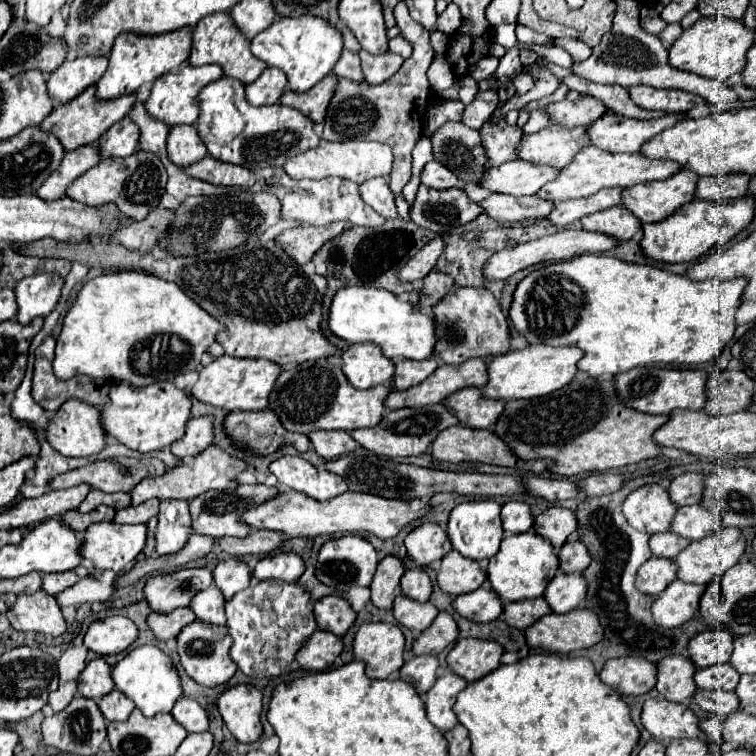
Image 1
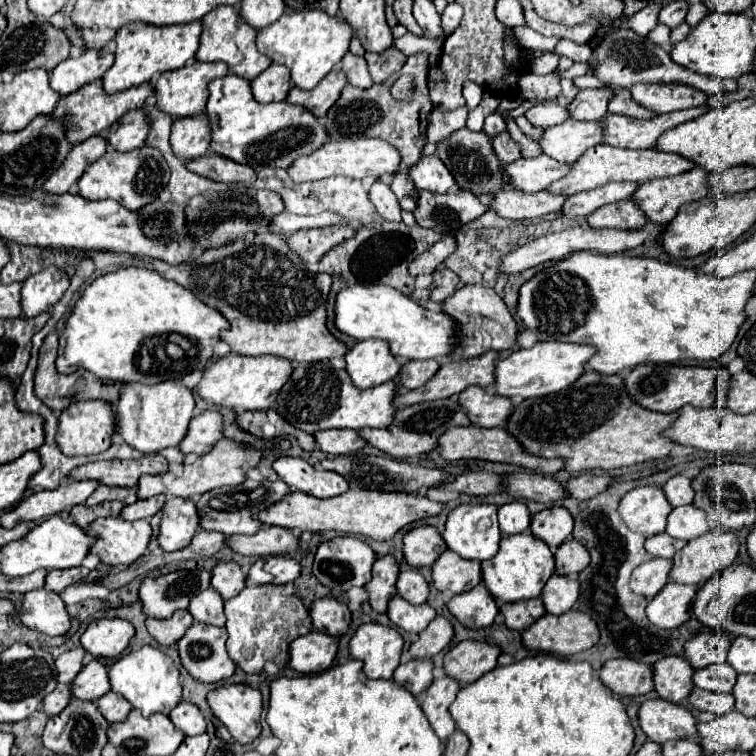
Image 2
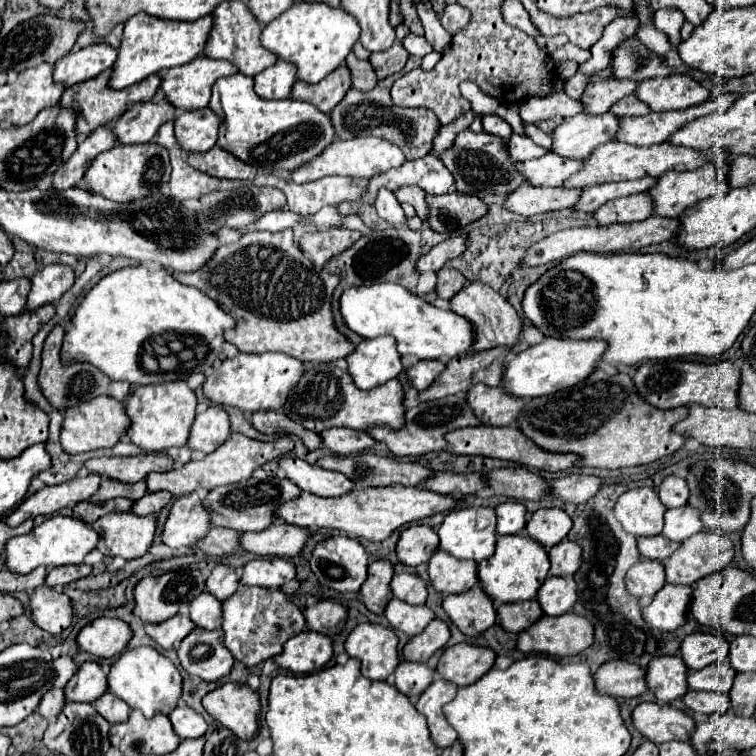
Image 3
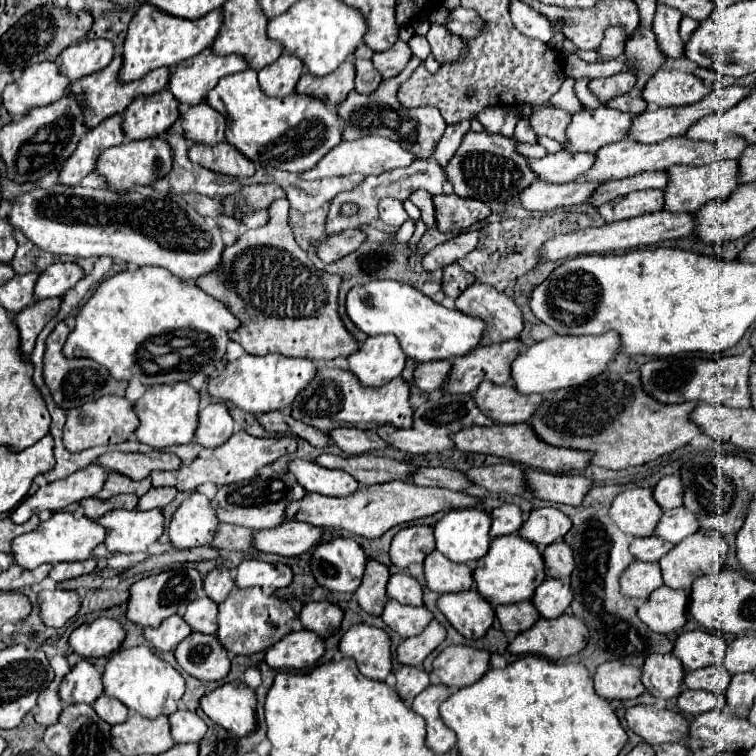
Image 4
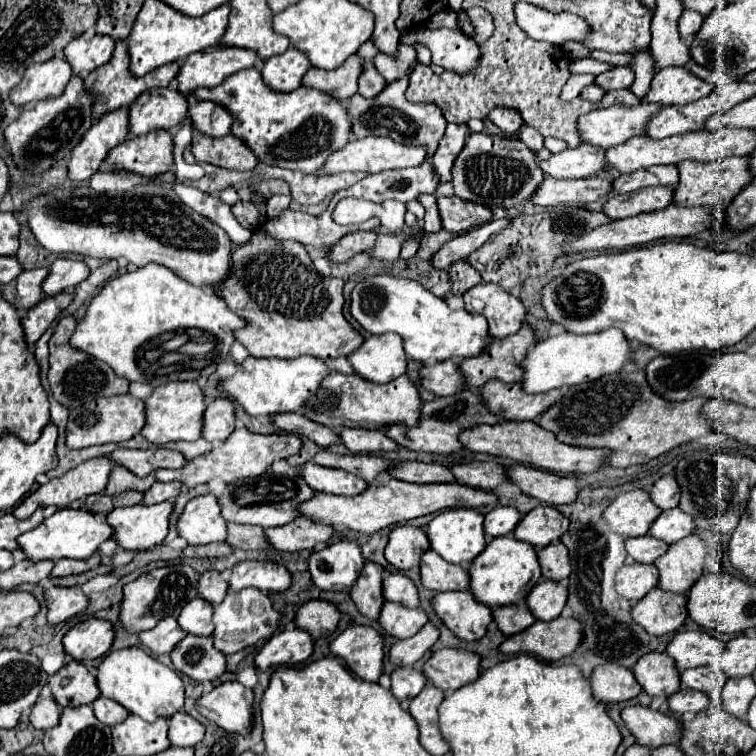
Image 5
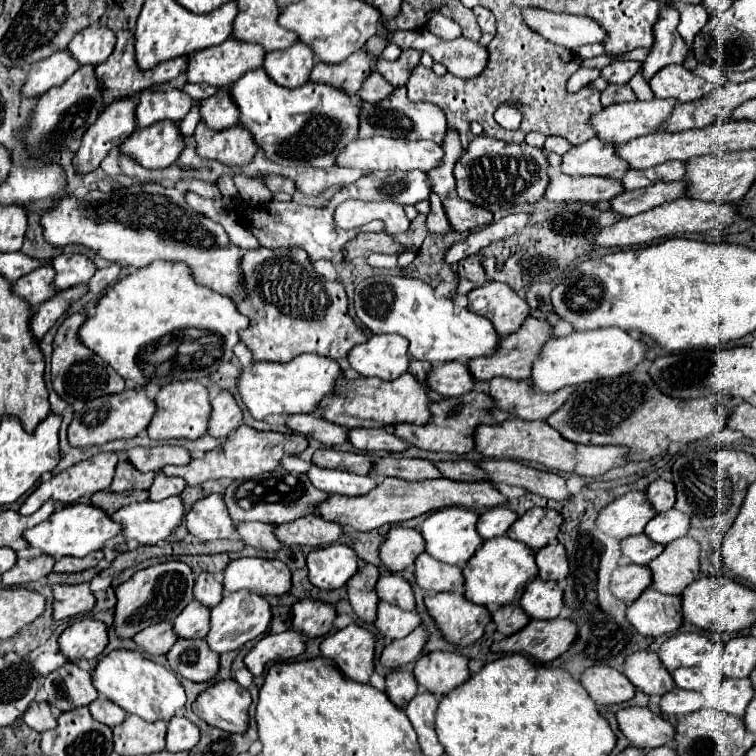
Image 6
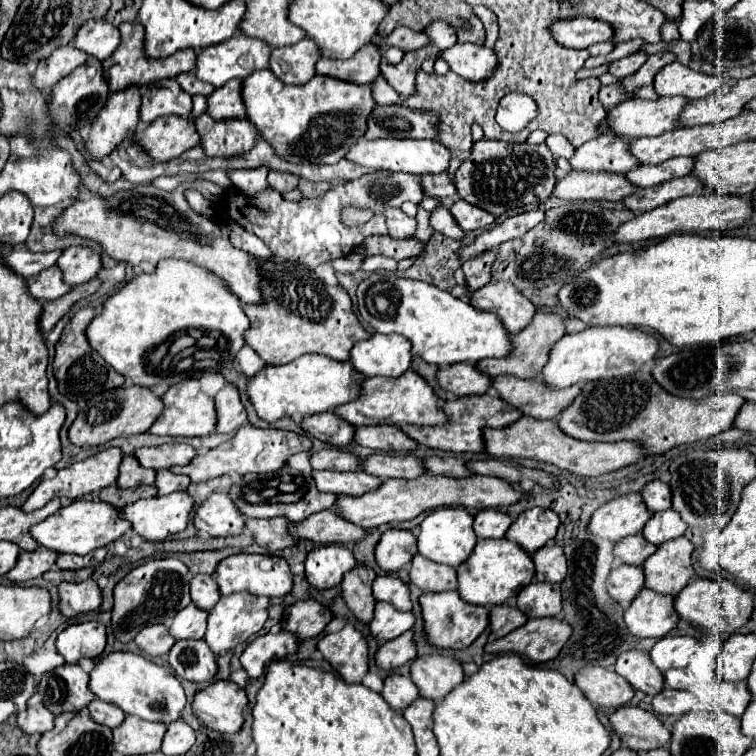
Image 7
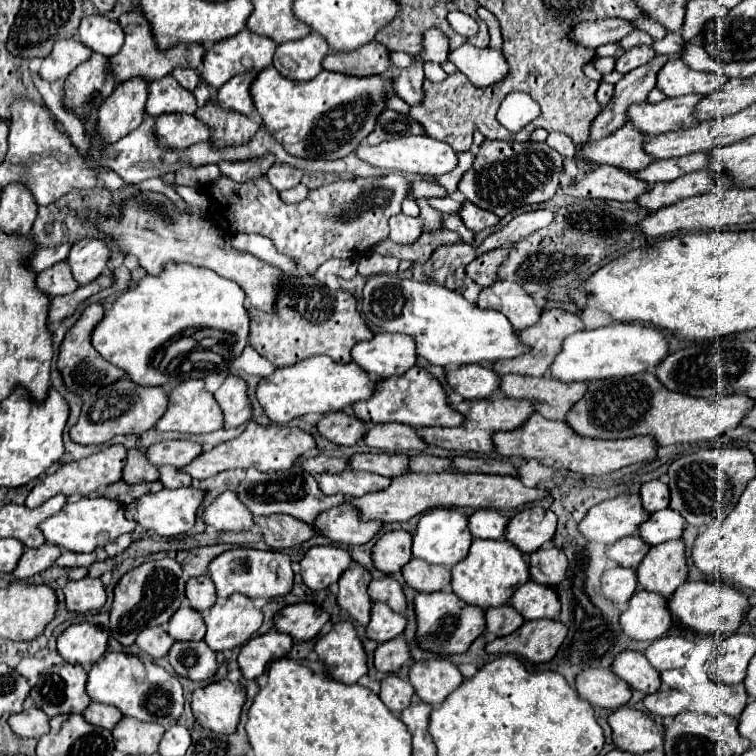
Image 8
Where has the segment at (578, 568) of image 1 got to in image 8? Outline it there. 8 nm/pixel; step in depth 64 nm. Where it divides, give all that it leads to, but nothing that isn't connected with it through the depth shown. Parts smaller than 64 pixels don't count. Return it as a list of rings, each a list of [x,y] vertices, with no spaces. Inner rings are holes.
[[[540,548],[530,556],[530,578],[542,586],[556,586],[566,578],[566,556],[560,548]]]

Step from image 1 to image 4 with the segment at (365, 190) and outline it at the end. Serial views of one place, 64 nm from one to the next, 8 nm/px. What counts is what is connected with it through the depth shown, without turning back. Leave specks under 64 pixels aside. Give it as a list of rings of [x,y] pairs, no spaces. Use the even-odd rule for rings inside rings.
[[[382,198],[378,204],[378,212],[380,212],[382,222],[386,222],[392,228],[400,228],[404,224],[404,220],[408,218],[404,206],[394,198]]]

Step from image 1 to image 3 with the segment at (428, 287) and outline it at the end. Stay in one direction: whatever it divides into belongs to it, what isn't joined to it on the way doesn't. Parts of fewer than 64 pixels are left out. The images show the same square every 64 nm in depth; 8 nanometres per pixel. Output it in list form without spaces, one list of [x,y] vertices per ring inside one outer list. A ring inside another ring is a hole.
[[[446,264],[440,272],[438,272],[438,286],[436,286],[436,292],[440,298],[454,298],[466,284],[468,280],[460,274],[460,270],[452,268],[450,264]]]

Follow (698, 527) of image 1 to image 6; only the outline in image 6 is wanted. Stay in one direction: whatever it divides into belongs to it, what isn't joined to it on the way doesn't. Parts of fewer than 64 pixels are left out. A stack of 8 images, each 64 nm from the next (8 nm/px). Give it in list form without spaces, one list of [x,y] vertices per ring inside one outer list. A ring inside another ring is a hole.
[[[668,510],[668,512],[660,512],[656,514],[644,528],[644,534],[652,540],[652,542],[658,542],[658,544],[668,544],[676,538],[682,538],[686,536],[690,528],[690,520],[688,516],[684,516],[682,512],[678,510]]]

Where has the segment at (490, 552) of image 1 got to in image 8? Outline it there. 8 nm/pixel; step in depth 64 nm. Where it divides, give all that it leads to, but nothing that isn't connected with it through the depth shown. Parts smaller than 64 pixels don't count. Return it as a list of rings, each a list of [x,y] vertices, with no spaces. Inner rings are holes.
[[[436,508],[436,510],[426,512],[420,518],[416,532],[412,534],[412,556],[422,558],[430,564],[442,564],[448,568],[458,564],[462,558],[466,558],[470,542],[472,542],[472,536],[466,528],[466,520],[468,516],[454,508]]]

